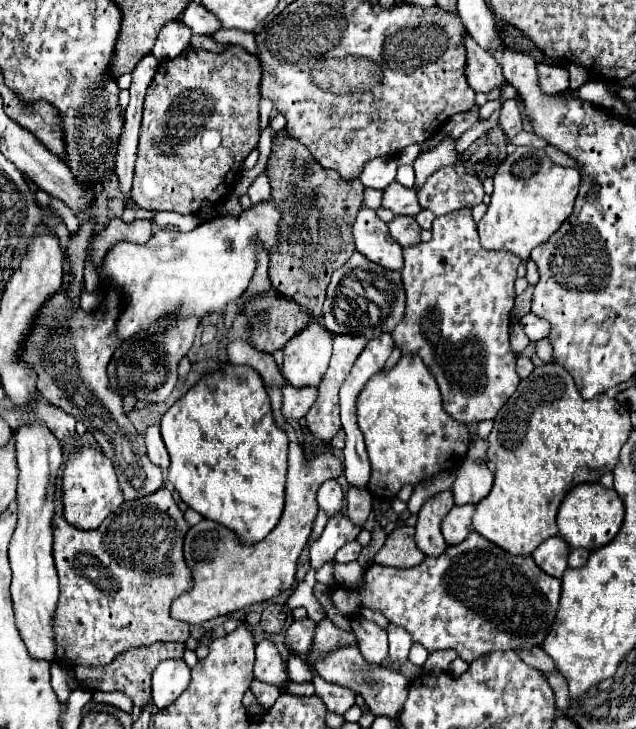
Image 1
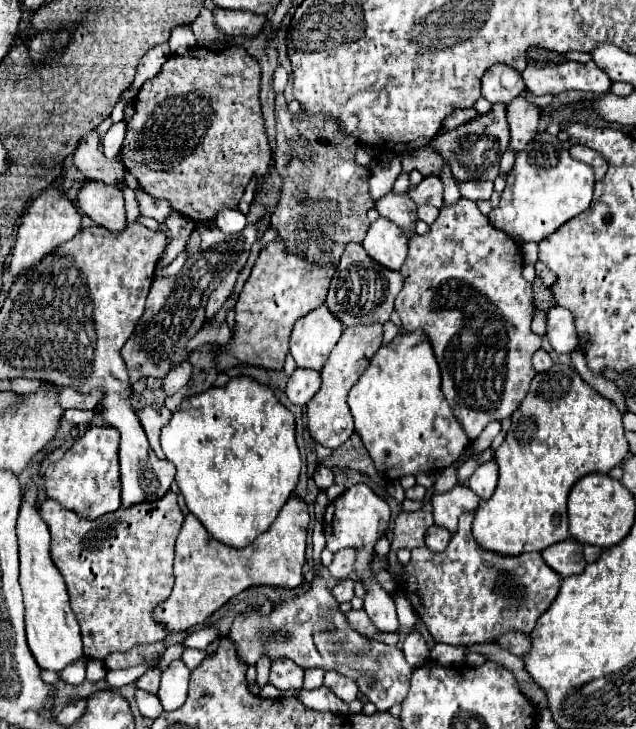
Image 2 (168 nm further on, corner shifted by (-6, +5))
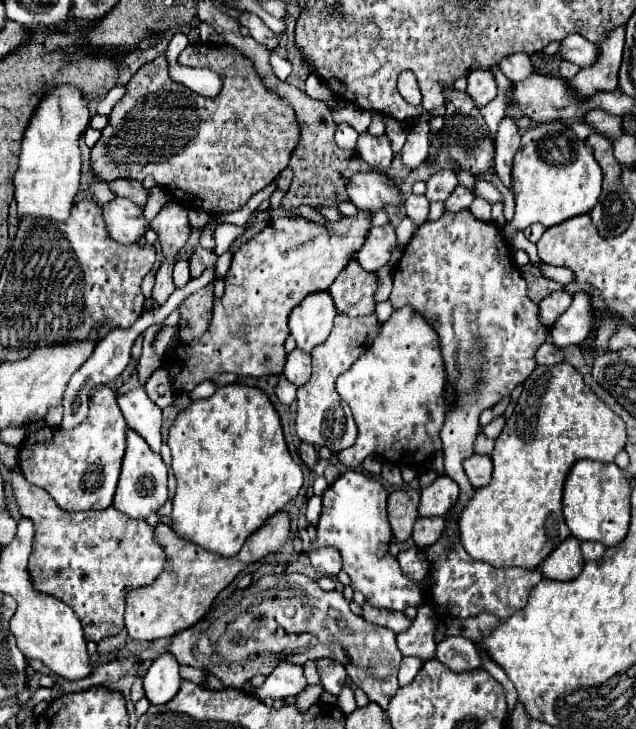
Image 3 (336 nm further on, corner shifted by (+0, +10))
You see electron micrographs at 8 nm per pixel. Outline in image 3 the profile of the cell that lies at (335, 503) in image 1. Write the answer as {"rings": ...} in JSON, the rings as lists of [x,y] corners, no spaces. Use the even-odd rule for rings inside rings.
{"rings":[[[302,443],[302,445],[300,445],[300,457],[302,457],[302,461],[304,461],[310,469],[314,469],[314,465],[316,465],[316,451],[314,451],[314,447],[312,447],[310,443]]]}

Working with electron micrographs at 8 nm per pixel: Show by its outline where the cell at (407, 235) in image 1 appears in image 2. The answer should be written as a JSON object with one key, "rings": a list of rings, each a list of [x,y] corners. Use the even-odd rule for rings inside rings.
{"rings":[[[390,190],[380,200],[374,202],[374,208],[378,210],[380,216],[388,218],[390,222],[394,222],[400,228],[414,226],[414,222],[418,220],[416,204],[408,194],[398,194]]]}

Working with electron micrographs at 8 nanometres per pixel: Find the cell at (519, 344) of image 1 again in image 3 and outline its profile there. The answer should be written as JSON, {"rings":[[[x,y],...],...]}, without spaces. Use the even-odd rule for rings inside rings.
{"rings":[[[562,291],[562,293],[552,293],[552,295],[548,295],[546,299],[542,299],[538,317],[540,317],[540,321],[544,323],[544,327],[550,329],[552,323],[570,307],[570,303],[572,303],[572,295],[566,293],[566,291]]]}

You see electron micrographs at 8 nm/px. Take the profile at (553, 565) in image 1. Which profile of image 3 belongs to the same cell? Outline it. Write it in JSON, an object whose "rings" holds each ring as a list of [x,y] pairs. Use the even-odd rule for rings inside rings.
{"rings":[[[568,537],[560,543],[556,551],[552,551],[552,555],[544,559],[540,571],[548,579],[568,581],[578,577],[582,567],[584,567],[584,557],[580,553],[580,541],[576,537]]]}

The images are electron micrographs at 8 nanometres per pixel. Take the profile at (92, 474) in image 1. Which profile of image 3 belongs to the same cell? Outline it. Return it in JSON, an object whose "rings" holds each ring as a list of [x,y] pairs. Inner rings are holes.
{"rings":[[[100,387],[90,399],[88,417],[72,431],[44,429],[24,439],[20,449],[20,469],[24,477],[50,493],[64,511],[100,511],[112,505],[114,489],[124,455],[124,433],[128,425],[116,405],[110,387]]]}

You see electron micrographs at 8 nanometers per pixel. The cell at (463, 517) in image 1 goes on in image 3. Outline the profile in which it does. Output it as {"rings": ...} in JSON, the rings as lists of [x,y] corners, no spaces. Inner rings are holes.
{"rings":[[[440,475],[434,479],[432,485],[422,489],[418,511],[422,517],[446,517],[450,507],[456,503],[458,495],[458,485],[450,481],[450,477]]]}

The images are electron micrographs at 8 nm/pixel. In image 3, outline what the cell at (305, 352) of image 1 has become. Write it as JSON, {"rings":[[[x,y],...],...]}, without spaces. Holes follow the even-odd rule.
{"rings":[[[328,291],[308,295],[290,313],[290,335],[294,337],[296,347],[304,353],[312,353],[314,347],[328,339],[336,315],[338,311]]]}

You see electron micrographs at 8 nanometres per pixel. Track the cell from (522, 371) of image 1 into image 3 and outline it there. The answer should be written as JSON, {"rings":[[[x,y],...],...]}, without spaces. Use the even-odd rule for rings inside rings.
{"rings":[[[544,343],[536,351],[536,363],[538,365],[554,365],[554,363],[560,363],[560,361],[562,361],[562,351],[552,343]]]}

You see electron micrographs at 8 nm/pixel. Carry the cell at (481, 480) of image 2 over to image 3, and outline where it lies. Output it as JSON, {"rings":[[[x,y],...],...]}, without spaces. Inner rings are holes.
{"rings":[[[472,455],[464,461],[464,471],[470,479],[470,483],[480,489],[490,483],[492,477],[492,459],[490,455]]]}

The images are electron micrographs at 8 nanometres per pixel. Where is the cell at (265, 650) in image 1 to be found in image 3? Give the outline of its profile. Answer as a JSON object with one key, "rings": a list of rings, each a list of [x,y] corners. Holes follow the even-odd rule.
{"rings":[[[282,661],[264,681],[264,685],[260,685],[254,693],[260,699],[288,699],[288,697],[296,697],[302,689],[306,687],[306,679],[302,675],[302,667]]]}

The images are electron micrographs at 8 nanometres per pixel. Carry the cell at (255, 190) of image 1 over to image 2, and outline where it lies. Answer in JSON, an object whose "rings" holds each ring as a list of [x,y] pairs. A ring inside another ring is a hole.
{"rings":[[[264,218],[258,224],[248,224],[238,234],[224,234],[218,230],[214,222],[200,224],[198,228],[202,236],[200,250],[186,260],[184,268],[176,276],[154,278],[142,322],[138,322],[132,338],[122,348],[122,358],[126,362],[132,384],[142,376],[164,378],[170,368],[178,366],[178,362],[184,356],[186,342],[200,330],[204,322],[208,294],[218,286],[218,282],[228,272],[232,270],[240,272],[244,268],[250,254],[250,246],[258,236],[262,236],[268,230],[268,226],[270,218]]]}

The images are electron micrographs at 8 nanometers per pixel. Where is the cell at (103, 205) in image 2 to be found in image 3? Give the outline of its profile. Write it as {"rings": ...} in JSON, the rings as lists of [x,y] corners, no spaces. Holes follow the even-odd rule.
{"rings":[[[114,197],[112,201],[102,205],[102,213],[110,237],[116,239],[118,243],[124,245],[136,243],[144,233],[146,223],[142,219],[142,209],[130,199]]]}

